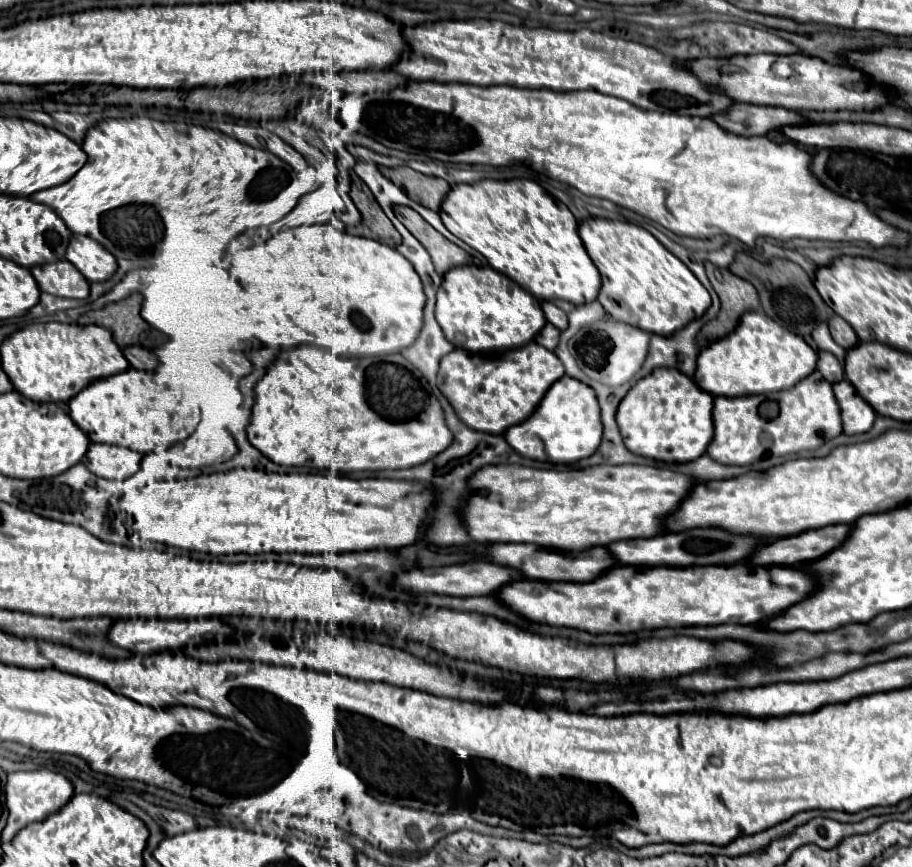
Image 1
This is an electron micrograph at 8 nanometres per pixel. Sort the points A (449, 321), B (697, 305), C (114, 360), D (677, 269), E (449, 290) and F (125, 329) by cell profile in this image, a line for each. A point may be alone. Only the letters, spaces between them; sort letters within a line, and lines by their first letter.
A E
B D
C
F

